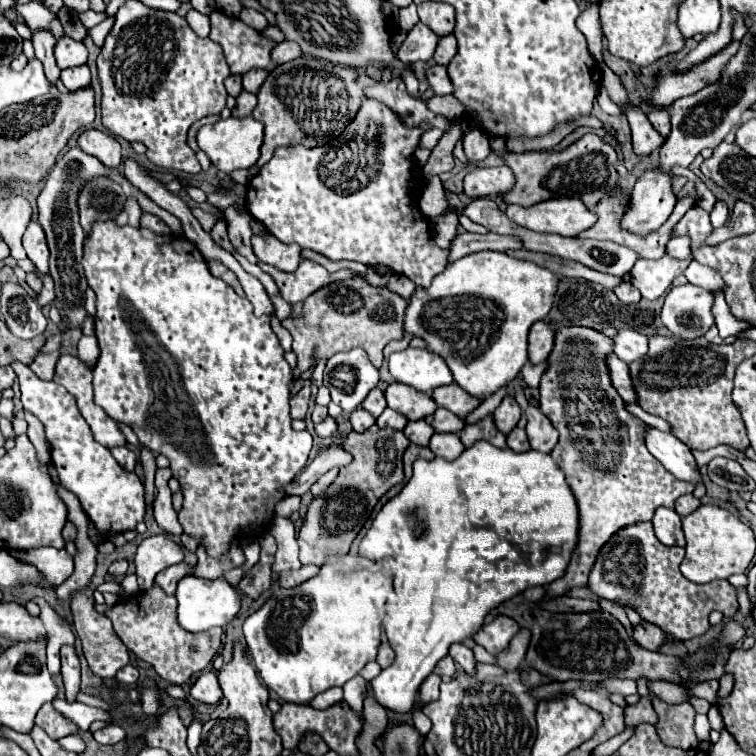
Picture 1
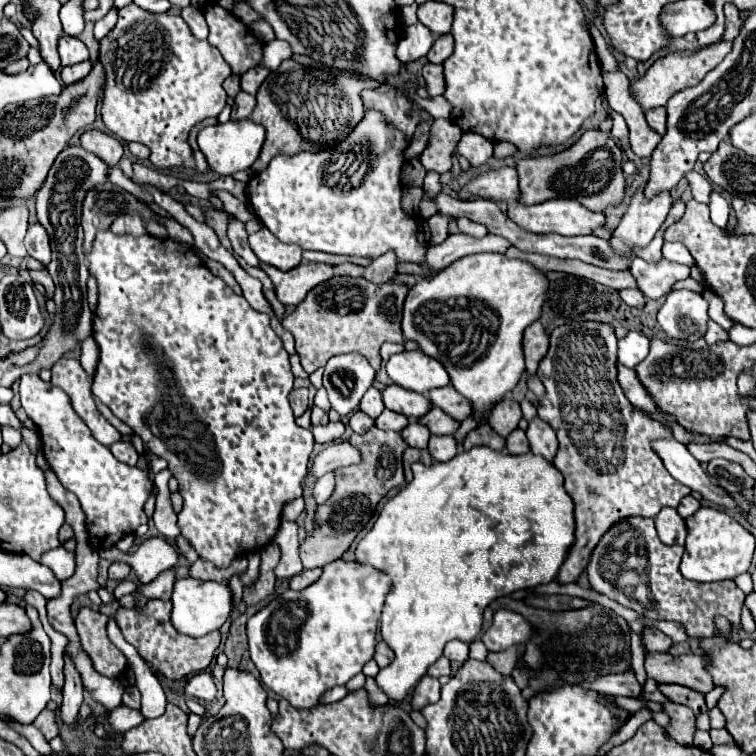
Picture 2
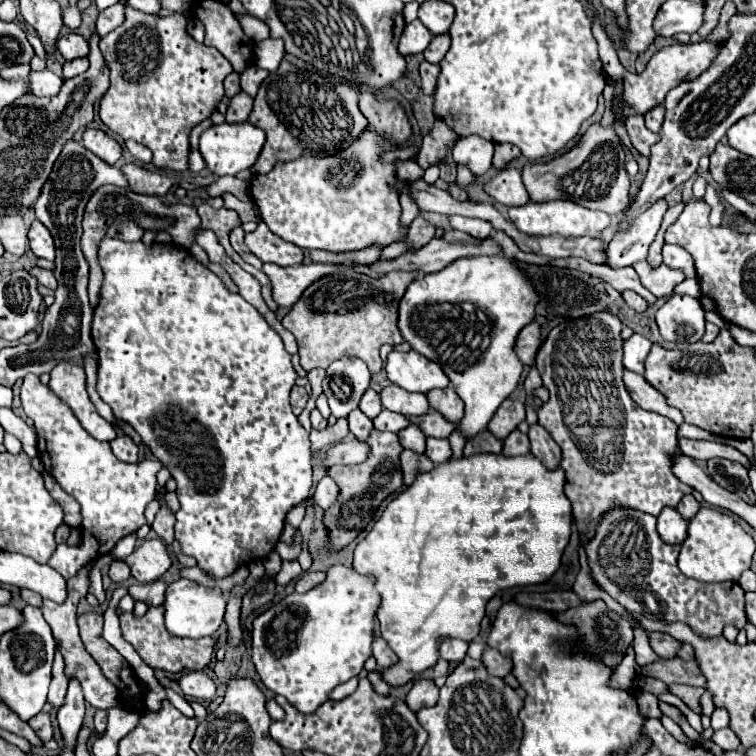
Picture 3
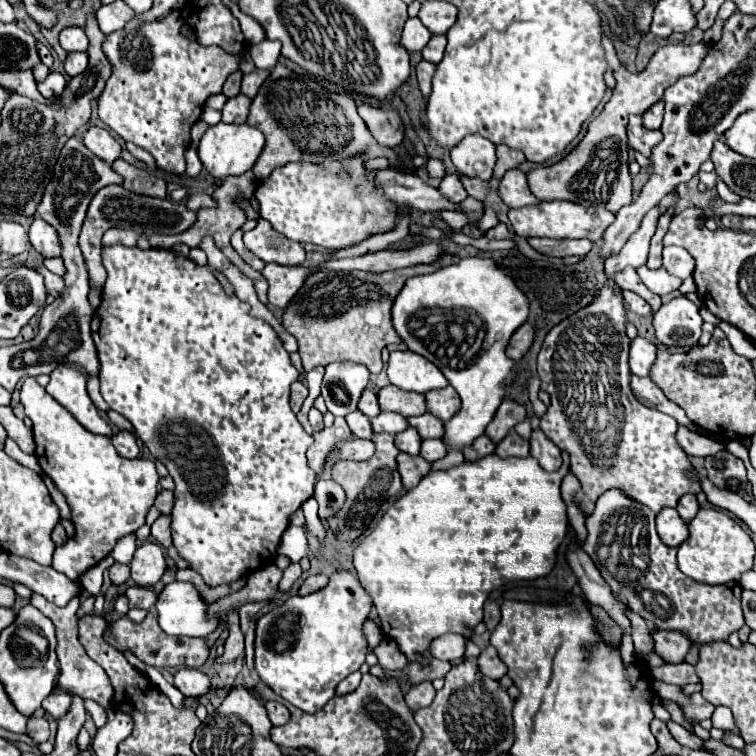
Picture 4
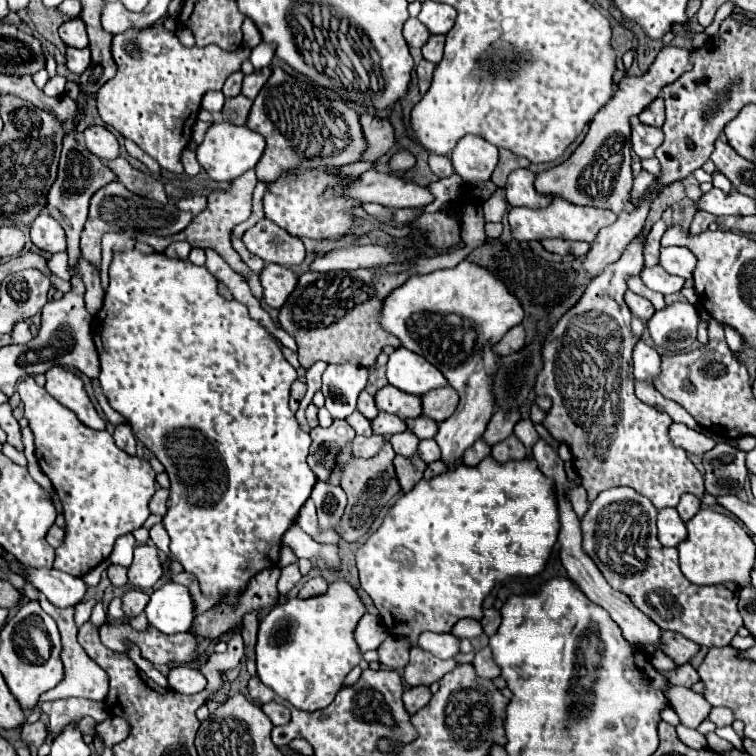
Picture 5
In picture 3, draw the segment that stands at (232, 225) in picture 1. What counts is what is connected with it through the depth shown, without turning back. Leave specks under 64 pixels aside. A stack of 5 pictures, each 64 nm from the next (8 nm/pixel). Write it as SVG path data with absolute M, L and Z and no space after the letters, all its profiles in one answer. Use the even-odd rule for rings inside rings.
M242 226L232 228L232 232L230 232L230 244L232 244L232 248L242 256L244 262L252 264L254 268L262 268L262 262L260 262L260 260L250 252L250 248L244 244L244 230L242 230Z

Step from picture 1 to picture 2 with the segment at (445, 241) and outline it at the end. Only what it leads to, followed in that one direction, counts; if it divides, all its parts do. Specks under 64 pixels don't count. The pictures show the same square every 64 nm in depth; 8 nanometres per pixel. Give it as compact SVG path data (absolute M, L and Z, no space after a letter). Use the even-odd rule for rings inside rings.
M434 214L430 220L428 220L428 226L430 226L430 242L434 244L440 244L442 240L446 240L448 236L448 224L450 224L450 216L442 216L442 214Z

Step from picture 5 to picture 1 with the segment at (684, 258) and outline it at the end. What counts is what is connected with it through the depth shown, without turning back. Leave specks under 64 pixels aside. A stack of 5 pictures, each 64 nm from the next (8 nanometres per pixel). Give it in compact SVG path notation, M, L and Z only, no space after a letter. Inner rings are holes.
M676 236L676 238L672 238L670 242L668 242L668 254L670 256L674 256L674 258L680 258L680 260L684 260L684 258L688 258L688 248L690 248L690 238L686 238L686 236Z

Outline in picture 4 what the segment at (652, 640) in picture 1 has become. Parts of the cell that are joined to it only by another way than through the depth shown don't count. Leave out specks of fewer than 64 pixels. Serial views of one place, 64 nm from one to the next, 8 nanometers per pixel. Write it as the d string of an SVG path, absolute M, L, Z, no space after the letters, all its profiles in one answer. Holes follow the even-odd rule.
M656 630L656 632L652 632L652 640L654 640L654 652L670 664L682 662L688 648L692 646L690 640L686 636L680 636L678 632Z

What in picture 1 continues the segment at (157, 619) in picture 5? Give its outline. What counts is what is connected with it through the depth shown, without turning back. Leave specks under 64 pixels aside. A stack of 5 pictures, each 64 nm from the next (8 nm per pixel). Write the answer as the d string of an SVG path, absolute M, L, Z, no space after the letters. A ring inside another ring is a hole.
M186 576L184 580L178 582L176 598L178 598L178 622L188 632L204 632L214 626L228 624L238 614L242 604L240 590L230 586L224 578L204 580L198 576Z

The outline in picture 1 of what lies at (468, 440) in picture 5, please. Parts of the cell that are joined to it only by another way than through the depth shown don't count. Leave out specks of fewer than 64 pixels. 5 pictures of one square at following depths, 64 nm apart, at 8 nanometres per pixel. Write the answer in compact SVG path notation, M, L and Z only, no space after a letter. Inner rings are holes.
M482 250L454 264L448 264L434 276L428 288L416 288L406 308L404 330L428 342L428 350L442 356L454 374L454 380L466 392L484 398L500 386L514 380L528 360L528 330L534 322L544 320L554 304L560 274L554 274L534 262L510 258L504 252Z

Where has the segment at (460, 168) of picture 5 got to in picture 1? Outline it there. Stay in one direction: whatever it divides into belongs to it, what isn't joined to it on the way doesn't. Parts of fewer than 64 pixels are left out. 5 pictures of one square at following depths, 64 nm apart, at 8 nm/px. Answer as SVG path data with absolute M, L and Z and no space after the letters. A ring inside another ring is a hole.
M470 130L464 134L464 152L468 160L472 162L482 162L490 154L488 146L488 136L484 136L482 130Z

